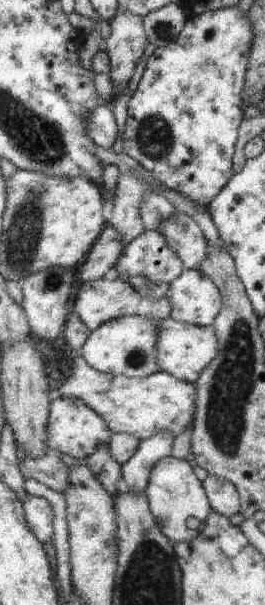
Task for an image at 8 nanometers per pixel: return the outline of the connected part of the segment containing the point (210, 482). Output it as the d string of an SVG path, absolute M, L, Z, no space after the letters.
M208 475L202 482L210 499L214 513L225 515L226 518L241 510L240 495L236 487L225 478Z

